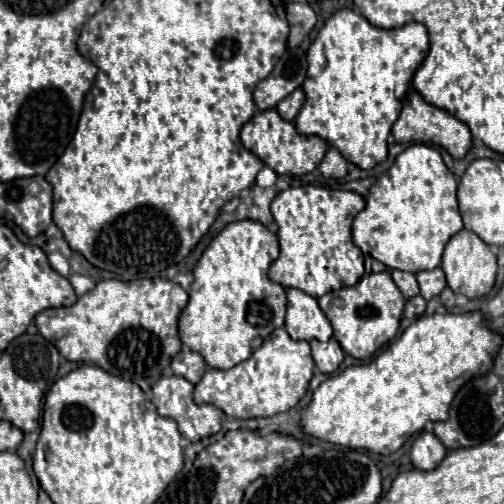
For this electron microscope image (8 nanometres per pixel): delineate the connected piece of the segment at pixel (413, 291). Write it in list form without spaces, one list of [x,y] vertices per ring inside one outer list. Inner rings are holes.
[[[392,270],[390,272],[394,284],[398,286],[398,290],[402,292],[404,298],[414,298],[418,294],[418,282],[416,276],[410,272],[402,272],[402,270]]]

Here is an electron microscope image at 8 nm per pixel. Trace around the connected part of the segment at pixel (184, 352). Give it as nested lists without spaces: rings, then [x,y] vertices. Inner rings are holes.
[[[182,348],[180,354],[176,354],[172,358],[172,372],[176,376],[182,376],[186,378],[188,382],[192,384],[198,384],[202,374],[206,370],[206,364],[204,364],[204,358],[198,354],[198,352],[192,352],[190,348]]]

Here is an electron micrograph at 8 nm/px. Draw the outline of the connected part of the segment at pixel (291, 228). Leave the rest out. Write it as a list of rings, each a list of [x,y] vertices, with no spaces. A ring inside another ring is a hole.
[[[322,186],[288,188],[276,194],[270,210],[278,224],[280,242],[280,256],[268,270],[272,282],[320,298],[342,286],[354,286],[364,276],[364,254],[352,242],[350,234],[354,216],[364,210],[364,198],[360,194]]]

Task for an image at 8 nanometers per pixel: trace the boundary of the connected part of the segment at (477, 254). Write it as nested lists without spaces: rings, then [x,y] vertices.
[[[460,230],[456,236],[450,238],[450,242],[444,248],[442,254],[442,266],[440,266],[446,274],[446,282],[452,288],[452,292],[460,292],[466,298],[482,298],[486,296],[496,280],[496,256],[490,252],[490,246],[484,244],[474,232],[470,230]]]

